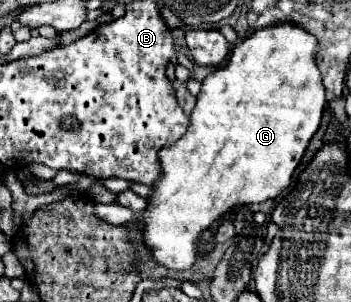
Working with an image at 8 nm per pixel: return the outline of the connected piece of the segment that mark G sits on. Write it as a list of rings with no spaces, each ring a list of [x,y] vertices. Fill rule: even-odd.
[[[276,23],[254,31],[234,45],[226,67],[206,75],[186,135],[160,151],[164,175],[154,183],[154,195],[148,199],[148,209],[142,213],[144,241],[160,265],[176,271],[190,269],[196,259],[198,237],[214,219],[236,205],[274,199],[290,185],[292,173],[316,133],[326,105],[322,75],[316,67],[316,51],[318,39],[312,33],[290,23]]]

